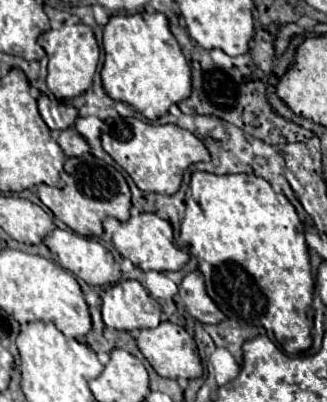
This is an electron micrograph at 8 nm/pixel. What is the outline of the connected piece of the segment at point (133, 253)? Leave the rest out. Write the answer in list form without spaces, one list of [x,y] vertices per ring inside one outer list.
[[[137,213],[125,222],[109,217],[103,222],[103,229],[113,231],[113,247],[143,271],[179,271],[189,261],[189,253],[181,251],[173,243],[171,223],[155,213]]]

